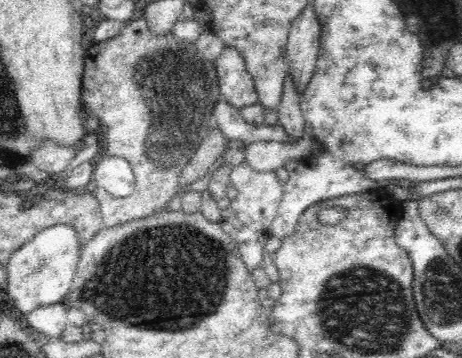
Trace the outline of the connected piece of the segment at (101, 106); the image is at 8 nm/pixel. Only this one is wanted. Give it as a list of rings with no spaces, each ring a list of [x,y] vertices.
[[[142,16],[122,26],[114,38],[88,48],[83,69],[81,106],[85,112],[97,116],[99,124],[106,126],[101,155],[119,156],[127,160],[137,178],[134,192],[122,200],[101,195],[99,205],[103,225],[112,228],[166,210],[170,199],[179,194],[176,182],[184,170],[184,164],[192,158],[213,127],[211,113],[216,102],[227,100],[218,87],[214,61],[204,58],[195,43],[179,41],[173,34],[152,33]]]

